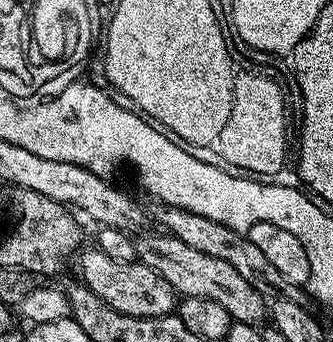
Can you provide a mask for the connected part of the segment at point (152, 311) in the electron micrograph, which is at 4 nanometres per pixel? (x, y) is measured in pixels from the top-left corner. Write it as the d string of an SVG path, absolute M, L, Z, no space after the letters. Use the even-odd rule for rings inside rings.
M97 248L79 251L76 270L80 273L79 281L87 286L94 296L98 296L112 310L135 318L162 318L171 315L178 306L178 295L162 276L158 276L146 263L135 260L123 262L112 259Z

